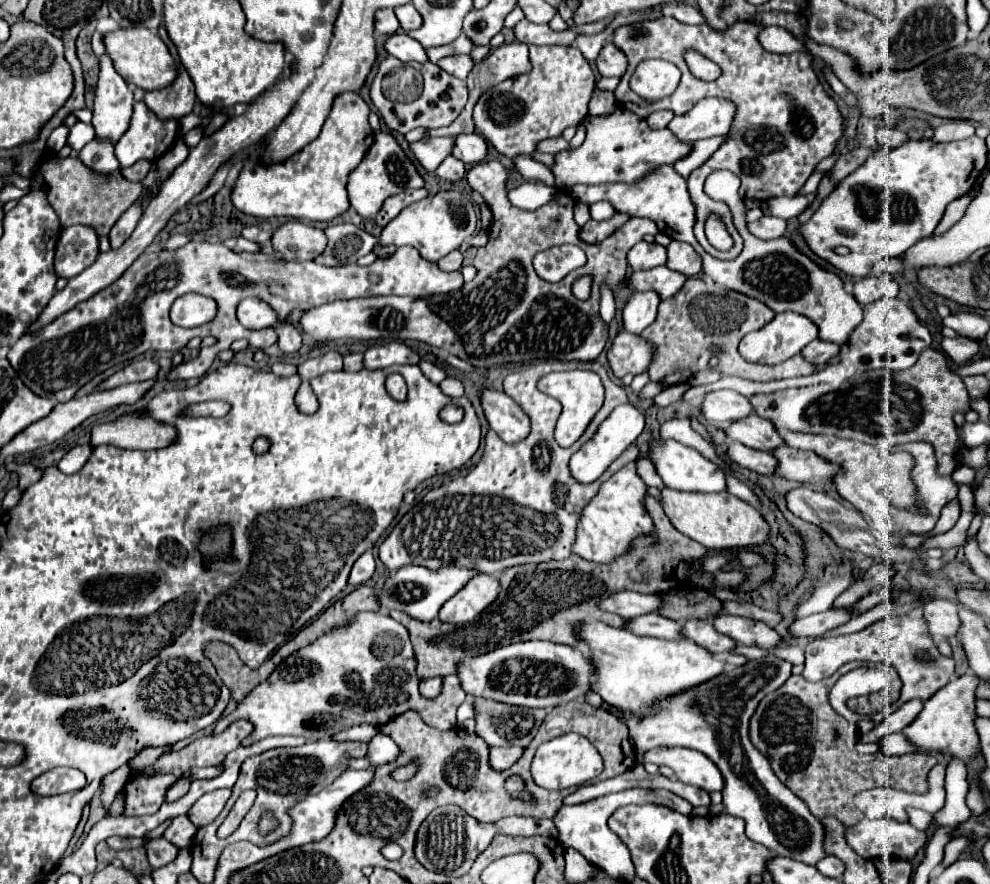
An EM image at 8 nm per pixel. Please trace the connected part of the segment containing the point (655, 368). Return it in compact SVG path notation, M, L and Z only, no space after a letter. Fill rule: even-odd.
M688 279L674 297L664 299L660 303L656 321L642 331L644 339L656 345L656 359L648 371L650 381L658 381L662 385L678 385L692 379L698 371L710 369L708 365L710 345L722 345L720 361L716 367L716 371L722 377L770 381L770 379L786 379L786 377L814 373L816 367L808 363L802 355L796 355L788 359L788 363L780 365L758 365L758 363L748 363L738 353L740 339L746 333L766 325L770 319L774 319L774 311L756 299L748 299L746 295L728 291L724 287L710 287L702 279Z

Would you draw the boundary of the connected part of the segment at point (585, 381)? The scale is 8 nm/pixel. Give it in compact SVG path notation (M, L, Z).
M574 369L574 371L548 373L538 381L538 389L562 403L562 412L556 423L554 437L558 441L558 445L563 448L570 447L574 441L578 441L582 437L588 423L594 419L594 415L598 413L598 409L602 407L602 401L604 401L604 387L600 383L600 377L592 371Z

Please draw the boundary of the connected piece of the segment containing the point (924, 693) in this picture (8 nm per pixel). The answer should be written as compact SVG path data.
M888 617L852 635L812 641L806 647L806 667L802 675L806 681L820 681L832 677L848 661L882 661L900 673L902 693L900 699L892 705L892 711L896 711L910 699L930 699L950 681L950 677L954 677L954 659L942 657L938 653L924 619L914 617Z

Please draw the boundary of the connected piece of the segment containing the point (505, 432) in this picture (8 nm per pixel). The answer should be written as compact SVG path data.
M486 389L482 393L482 407L490 427L506 443L518 443L530 433L530 419L518 403L514 403L506 393Z

